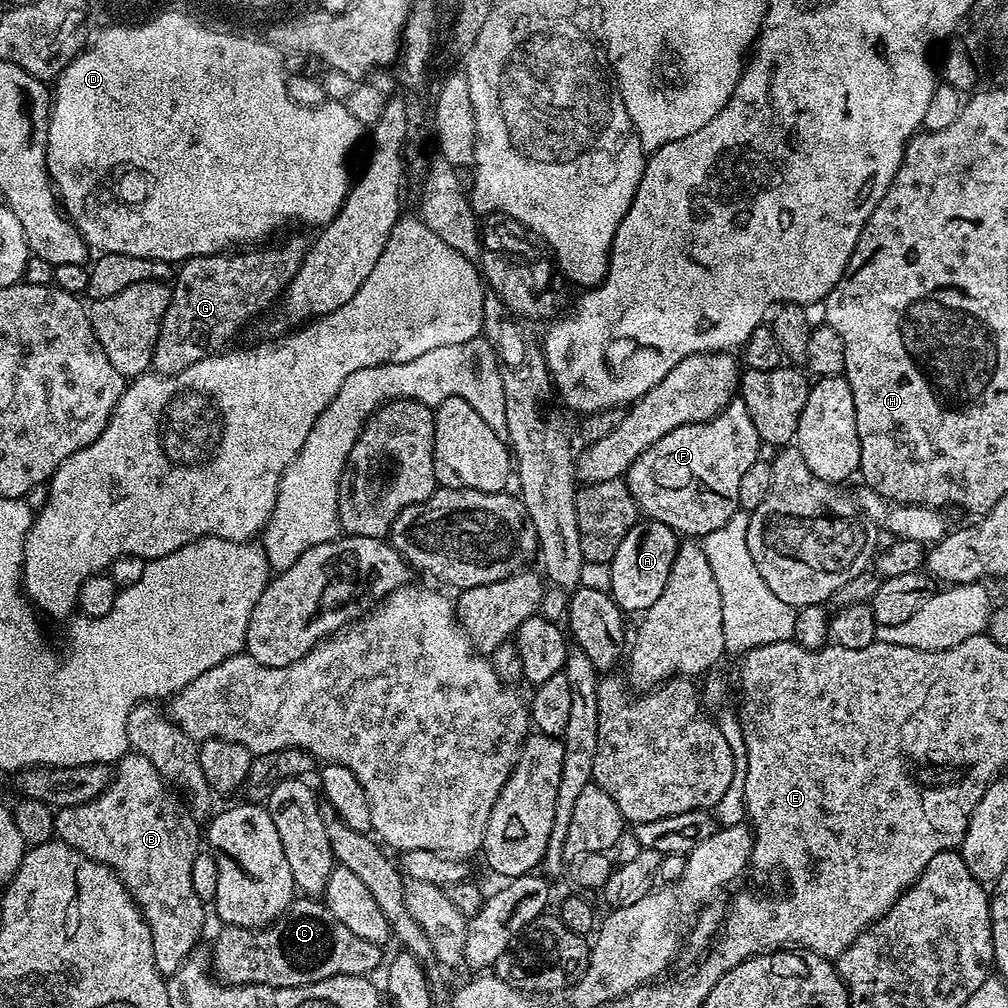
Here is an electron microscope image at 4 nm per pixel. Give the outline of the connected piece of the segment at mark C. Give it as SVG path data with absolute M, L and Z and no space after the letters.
M296 898L284 912L264 928L239 928L233 924L221 927L210 947L210 964L215 979L222 984L257 984L271 988L301 988L304 984L322 982L335 976L368 976L380 964L381 945L366 942L348 930L331 913L327 904L316 898Z

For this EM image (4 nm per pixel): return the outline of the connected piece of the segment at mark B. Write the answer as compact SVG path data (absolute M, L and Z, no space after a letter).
M133 750L129 751L128 755L116 761L112 779L108 781L102 794L98 794L98 798L82 806L61 808L55 813L54 832L59 839L83 856L105 864L116 873L140 908L146 926L150 928L154 966L165 978L176 972L178 966L182 966L182 962L186 962L188 955L201 943L200 935L204 932L206 904L198 898L198 894L194 894L194 886L190 883L190 869L194 866L194 858L202 850L202 828L189 811L188 804L170 791L169 785L159 776L150 759Z

